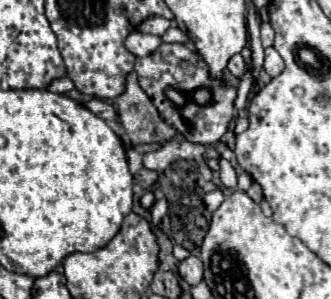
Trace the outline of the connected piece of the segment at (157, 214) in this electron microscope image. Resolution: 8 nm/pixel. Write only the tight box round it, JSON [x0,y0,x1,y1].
[152,198,168,226]

